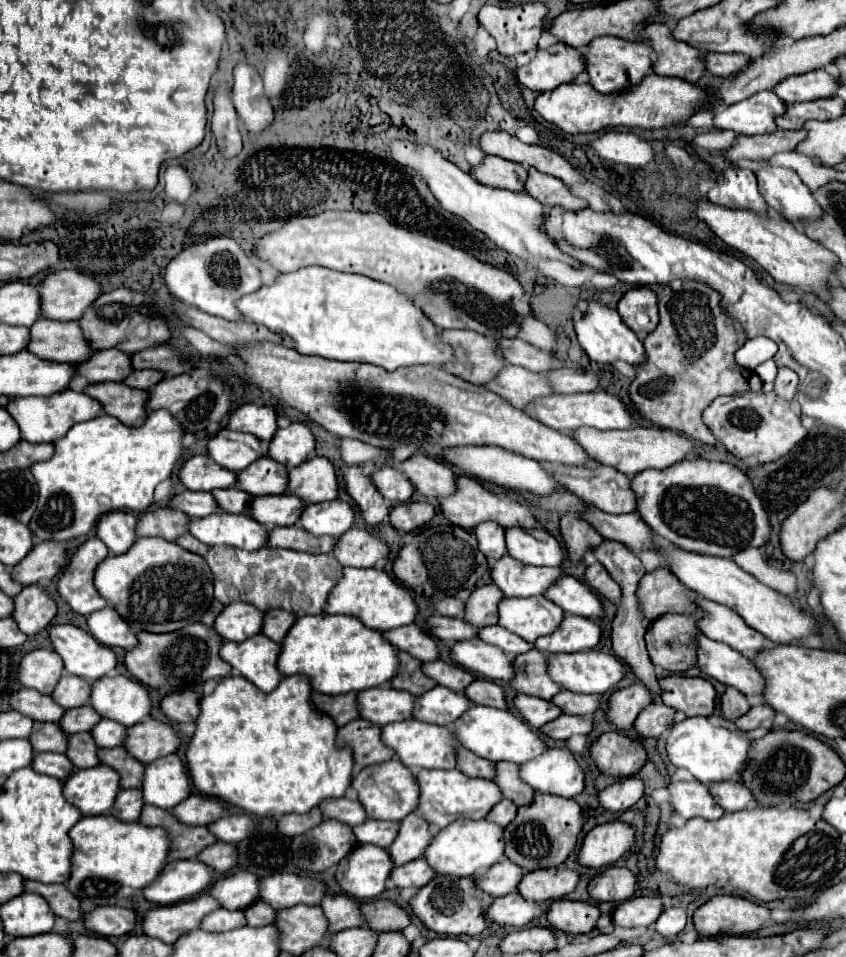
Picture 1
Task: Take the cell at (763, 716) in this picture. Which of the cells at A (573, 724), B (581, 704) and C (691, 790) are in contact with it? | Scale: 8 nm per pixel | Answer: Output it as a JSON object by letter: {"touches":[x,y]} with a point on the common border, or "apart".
{"A":"apart","B":"apart","C":"apart"}

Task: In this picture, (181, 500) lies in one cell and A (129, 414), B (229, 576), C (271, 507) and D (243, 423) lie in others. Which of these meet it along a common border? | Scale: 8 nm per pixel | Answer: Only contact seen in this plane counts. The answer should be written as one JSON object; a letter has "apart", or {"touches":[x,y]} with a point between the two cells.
{"A":"apart","B":"apart","C":"apart","D":"apart"}

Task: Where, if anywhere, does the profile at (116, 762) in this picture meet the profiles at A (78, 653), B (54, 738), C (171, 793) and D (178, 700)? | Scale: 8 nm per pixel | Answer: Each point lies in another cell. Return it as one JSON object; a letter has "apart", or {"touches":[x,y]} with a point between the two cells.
{"A":"apart","B":"apart","C":{"touches":[142,776]},"D":"apart"}

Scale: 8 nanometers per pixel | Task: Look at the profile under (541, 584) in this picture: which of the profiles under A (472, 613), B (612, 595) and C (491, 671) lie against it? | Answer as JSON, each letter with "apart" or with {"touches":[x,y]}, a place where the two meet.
{"A":{"touches":[498,588]},"B":"apart","C":"apart"}

